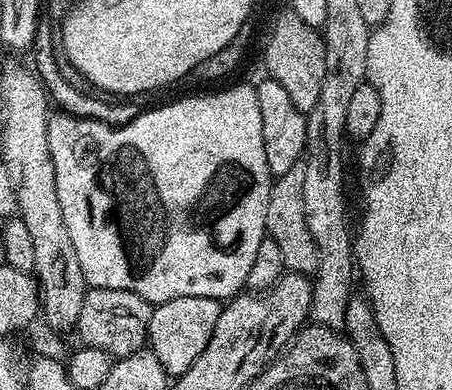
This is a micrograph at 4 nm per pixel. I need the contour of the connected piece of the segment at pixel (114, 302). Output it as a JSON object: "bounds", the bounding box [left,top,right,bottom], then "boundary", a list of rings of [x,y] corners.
{"bounds":[76,288,152,358],"boundary":[[[90,288],[80,310],[76,333],[81,343],[88,348],[104,350],[111,358],[121,358],[138,352],[147,343],[146,331],[150,325],[152,305],[140,294],[128,290],[111,288]]]}

